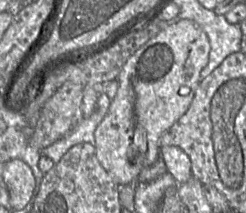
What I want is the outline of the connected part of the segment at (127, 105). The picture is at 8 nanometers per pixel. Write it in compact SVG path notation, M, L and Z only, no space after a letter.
M189 19L167 22L167 26L133 53L122 67L117 78L117 94L94 133L96 157L118 186L134 184L144 168L161 158L160 138L189 109L202 80L200 73L209 61L210 42L197 23Z

